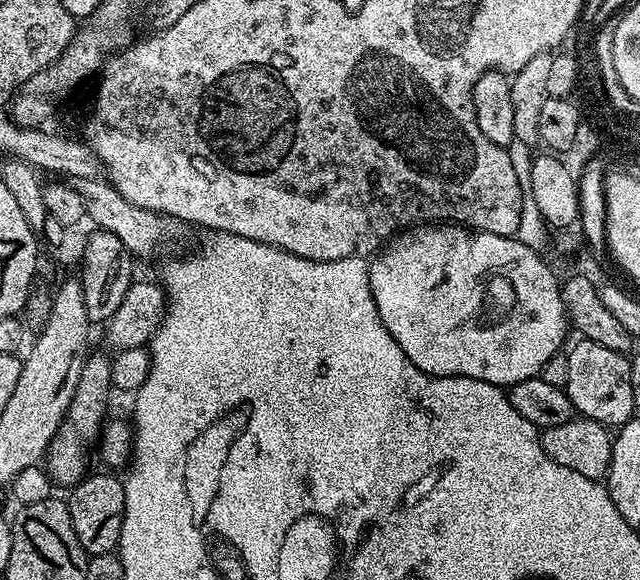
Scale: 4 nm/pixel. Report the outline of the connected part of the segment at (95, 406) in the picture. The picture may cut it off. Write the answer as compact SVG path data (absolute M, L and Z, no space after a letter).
M88 355L83 362L83 369L77 378L77 390L73 390L73 402L69 402L69 410L57 430L57 434L51 439L51 445L47 448L45 467L48 476L56 485L67 484L74 486L88 475L87 455L92 455L93 445L97 437L103 431L103 425L108 419L107 403L113 397L111 387L111 361L105 355Z

